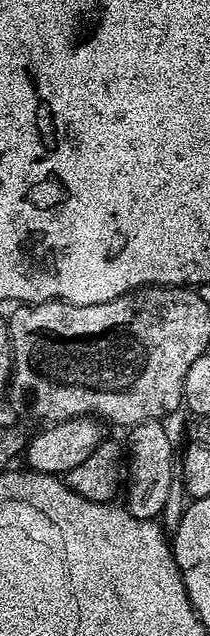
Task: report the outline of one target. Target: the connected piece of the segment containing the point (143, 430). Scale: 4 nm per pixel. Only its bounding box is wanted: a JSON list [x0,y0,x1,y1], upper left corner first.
[124,420,174,521]

